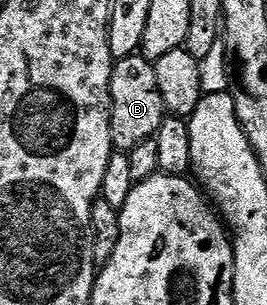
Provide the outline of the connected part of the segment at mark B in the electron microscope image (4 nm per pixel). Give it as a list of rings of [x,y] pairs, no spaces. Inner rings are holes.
[[[137,53],[117,59],[112,65],[110,81],[112,98],[112,145],[117,152],[130,153],[142,141],[153,138],[156,130],[164,124],[166,112],[162,93],[158,89],[158,77],[151,59]]]

